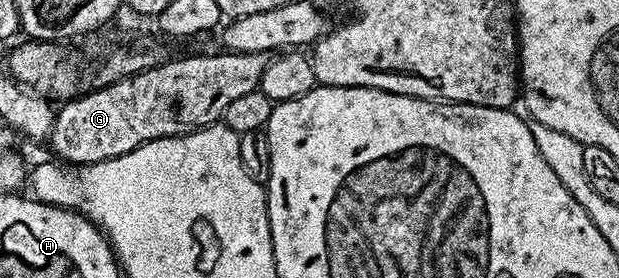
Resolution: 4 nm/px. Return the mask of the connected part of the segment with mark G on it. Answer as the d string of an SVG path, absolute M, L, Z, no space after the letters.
M199 53L196 57L179 57L176 61L164 60L152 69L121 79L112 85L101 85L82 95L64 100L58 106L49 136L51 149L60 162L71 167L101 163L149 143L153 139L180 137L194 129L214 126L222 118L225 107L240 95L259 88L269 57L267 53Z

